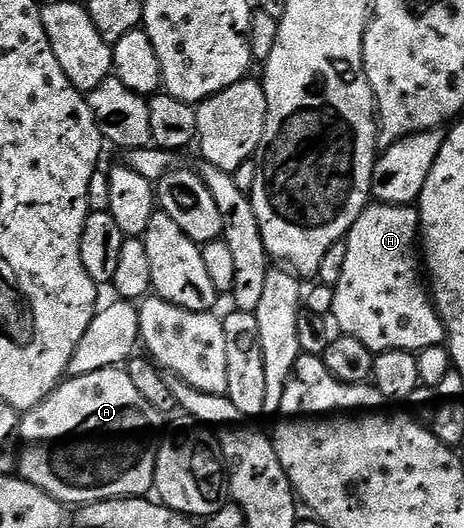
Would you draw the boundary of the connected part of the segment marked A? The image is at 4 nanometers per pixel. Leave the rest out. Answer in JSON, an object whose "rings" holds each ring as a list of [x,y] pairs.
{"rings":[[[120,367],[66,379],[43,403],[36,404],[20,417],[20,475],[65,506],[80,506],[120,496],[144,496],[153,488],[159,437],[163,432],[161,416],[158,408],[151,406],[151,402],[135,390],[128,371]]]}

